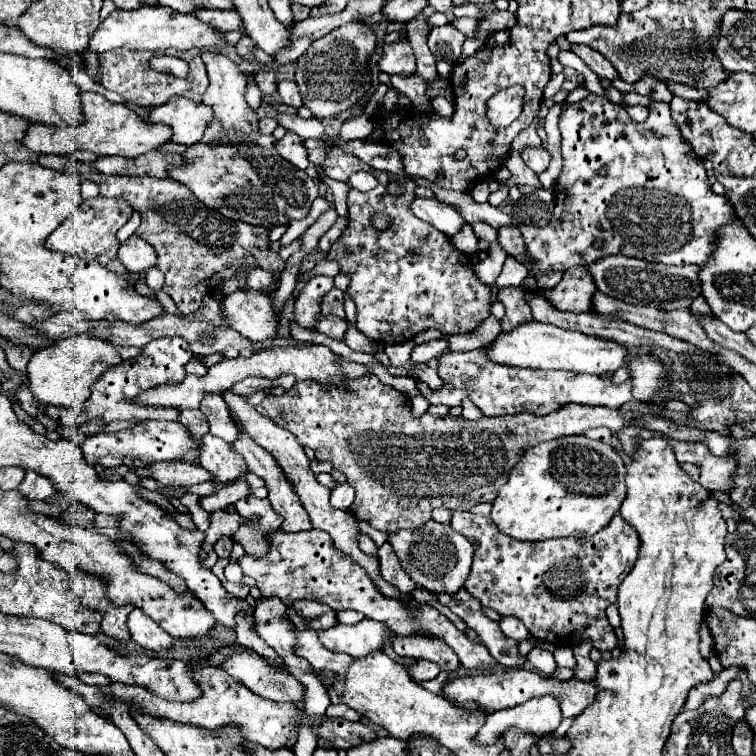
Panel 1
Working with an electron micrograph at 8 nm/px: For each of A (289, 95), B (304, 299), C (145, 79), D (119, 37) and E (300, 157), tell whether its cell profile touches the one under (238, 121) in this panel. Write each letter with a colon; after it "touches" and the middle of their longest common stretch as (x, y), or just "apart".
A: apart
B: apart
C: touches (206, 72)
D: touches (211, 50)
E: touches (285, 158)

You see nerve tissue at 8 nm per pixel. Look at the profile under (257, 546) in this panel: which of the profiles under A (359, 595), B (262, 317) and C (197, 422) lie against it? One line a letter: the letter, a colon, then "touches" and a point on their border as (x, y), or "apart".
A: touches (267, 545)
B: apart
C: apart

